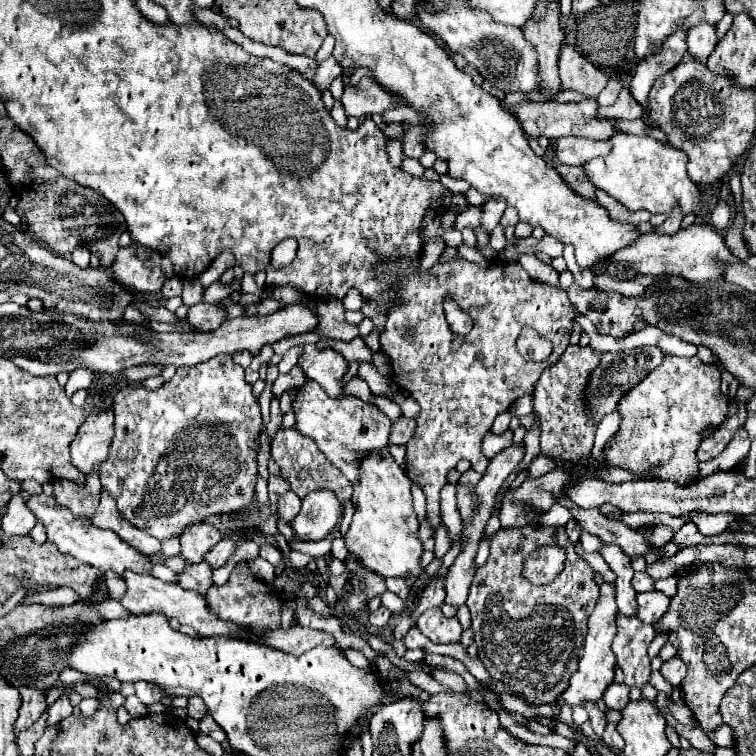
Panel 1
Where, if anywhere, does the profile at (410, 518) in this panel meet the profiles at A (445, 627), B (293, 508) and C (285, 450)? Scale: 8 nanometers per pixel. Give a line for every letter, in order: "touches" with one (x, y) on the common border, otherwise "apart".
A: apart
B: apart
C: touches (352, 492)

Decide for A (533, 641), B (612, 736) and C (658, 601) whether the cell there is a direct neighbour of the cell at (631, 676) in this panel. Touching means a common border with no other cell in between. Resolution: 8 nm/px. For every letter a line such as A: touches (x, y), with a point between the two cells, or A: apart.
A: apart
B: apart
C: touches (644, 622)

